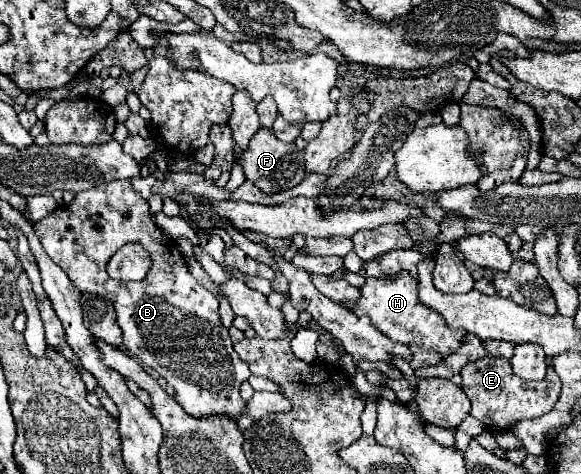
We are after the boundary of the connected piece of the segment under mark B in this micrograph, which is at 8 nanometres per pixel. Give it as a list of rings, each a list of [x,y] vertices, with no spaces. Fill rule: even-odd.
[[[117,180],[98,185],[90,191],[76,193],[74,201],[68,205],[58,205],[48,217],[34,223],[34,231],[50,255],[50,259],[70,277],[74,287],[80,291],[88,291],[94,295],[102,295],[112,301],[116,309],[116,321],[124,333],[126,351],[136,357],[142,365],[160,373],[170,387],[176,391],[176,401],[182,403],[182,409],[194,417],[206,417],[216,413],[226,413],[230,417],[238,417],[246,403],[240,399],[240,385],[250,377],[246,363],[240,361],[238,353],[232,347],[228,329],[220,323],[218,315],[218,299],[210,291],[206,291],[198,281],[190,275],[186,259],[182,257],[174,239],[164,235],[150,211],[148,201],[142,199],[129,180]],[[126,243],[140,243],[152,257],[152,267],[146,273],[146,279],[140,283],[122,283],[110,279],[106,273],[106,263],[118,251],[118,247]]]

